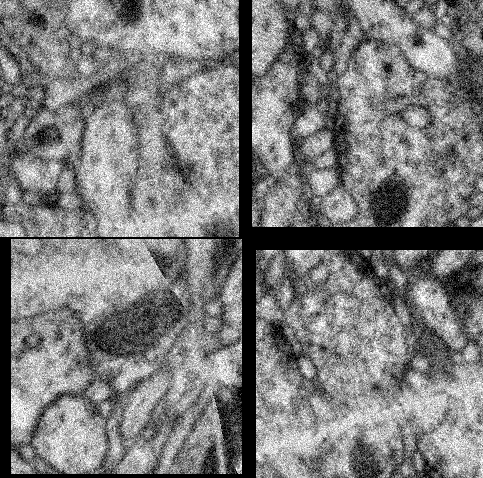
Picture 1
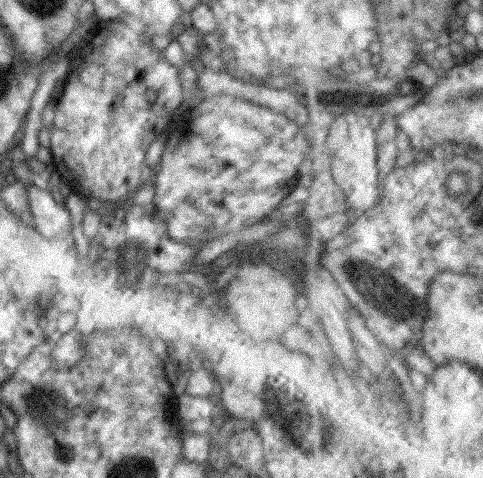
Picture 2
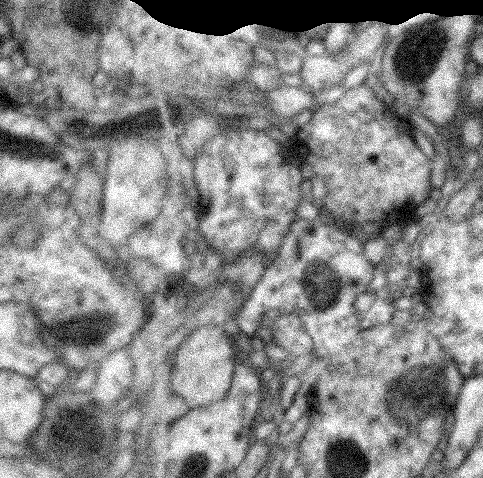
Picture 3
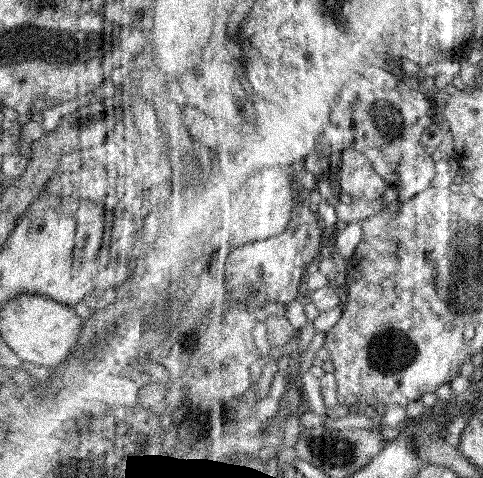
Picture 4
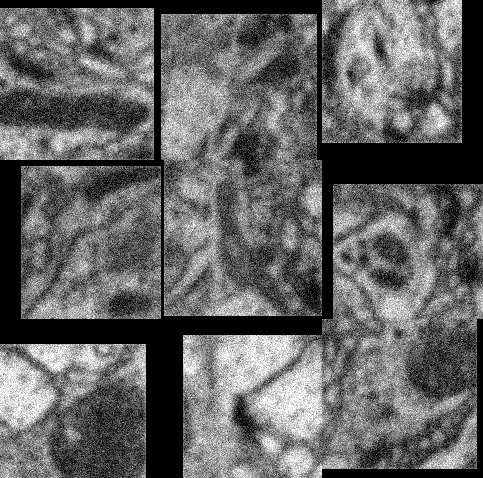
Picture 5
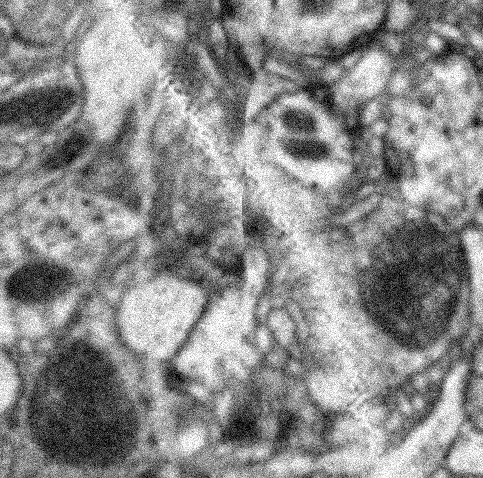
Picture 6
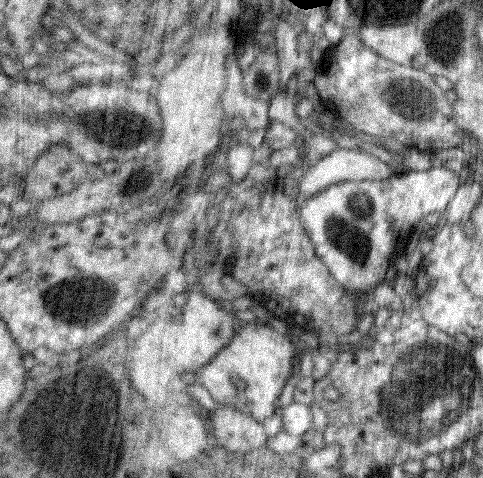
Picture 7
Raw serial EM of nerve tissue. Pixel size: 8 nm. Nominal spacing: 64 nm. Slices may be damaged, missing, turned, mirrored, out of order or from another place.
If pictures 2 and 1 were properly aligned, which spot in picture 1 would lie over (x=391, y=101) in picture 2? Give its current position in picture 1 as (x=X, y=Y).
(x=62, y=99)

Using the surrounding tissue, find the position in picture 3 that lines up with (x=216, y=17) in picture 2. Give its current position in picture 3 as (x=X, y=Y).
(x=255, y=68)

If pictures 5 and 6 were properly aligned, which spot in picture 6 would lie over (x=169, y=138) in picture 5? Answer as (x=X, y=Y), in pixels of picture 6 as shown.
(x=90, y=118)

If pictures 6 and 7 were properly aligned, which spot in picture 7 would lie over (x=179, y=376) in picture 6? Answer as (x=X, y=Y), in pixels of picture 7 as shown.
(x=192, y=387)

